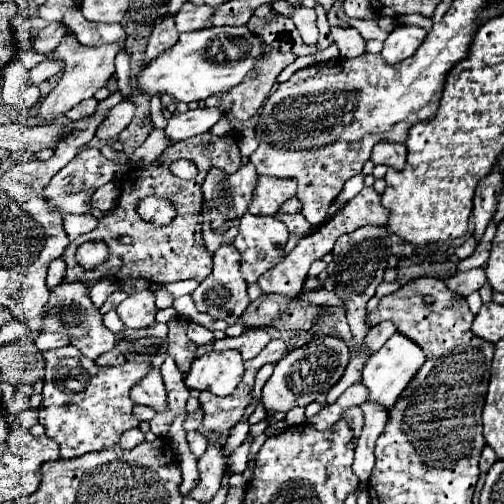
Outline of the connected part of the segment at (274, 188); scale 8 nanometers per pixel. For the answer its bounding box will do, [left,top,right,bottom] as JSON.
[248,176,296,216]

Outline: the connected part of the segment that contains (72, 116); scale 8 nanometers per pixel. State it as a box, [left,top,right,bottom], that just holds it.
[66,98,98,120]

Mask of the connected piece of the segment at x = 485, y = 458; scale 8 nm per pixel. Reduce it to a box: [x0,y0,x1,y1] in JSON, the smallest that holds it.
[480,446,498,472]

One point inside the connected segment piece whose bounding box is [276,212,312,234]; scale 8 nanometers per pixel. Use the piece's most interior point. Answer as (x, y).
(296, 223)

